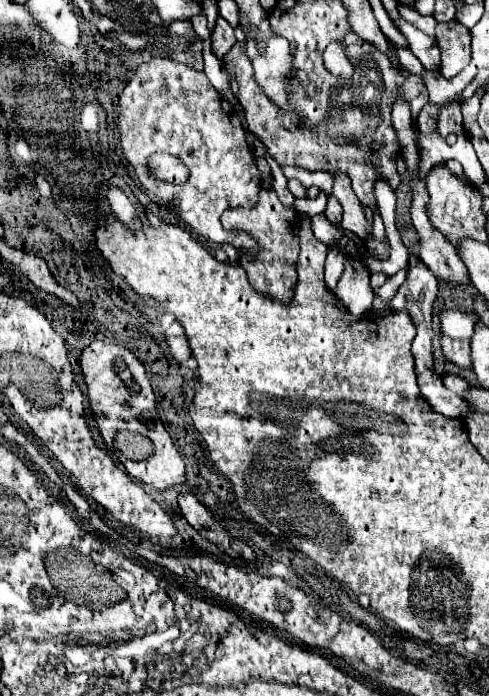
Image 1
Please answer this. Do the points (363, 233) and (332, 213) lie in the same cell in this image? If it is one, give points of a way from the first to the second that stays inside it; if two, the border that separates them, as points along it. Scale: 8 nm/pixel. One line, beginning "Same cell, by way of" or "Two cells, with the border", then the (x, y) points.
Two cells, with the border (331, 194), (334, 194), (339, 199), (339, 202), (341, 202), (341, 204), (343, 205), (343, 217), (341, 220), (340, 227)

